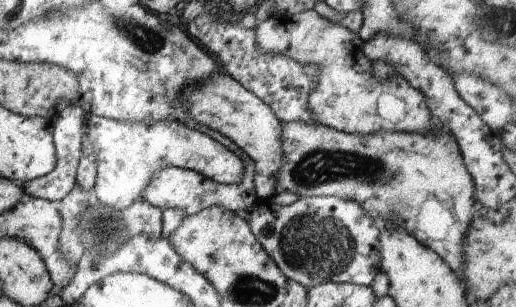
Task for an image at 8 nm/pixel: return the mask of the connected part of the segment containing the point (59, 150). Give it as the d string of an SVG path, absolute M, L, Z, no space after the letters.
M71 105L64 108L53 119L53 145L56 150L57 164L55 168L45 176L31 179L21 185L25 194L33 198L48 201L63 200L76 186L76 170L82 156L82 126L86 119L85 110L79 105Z

